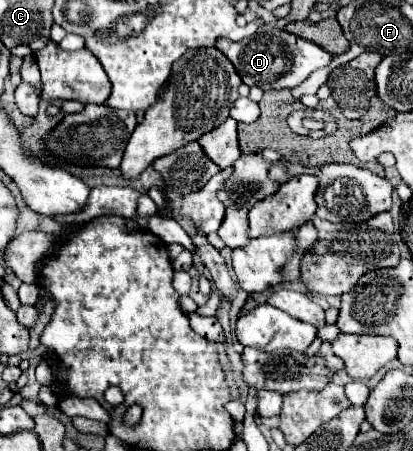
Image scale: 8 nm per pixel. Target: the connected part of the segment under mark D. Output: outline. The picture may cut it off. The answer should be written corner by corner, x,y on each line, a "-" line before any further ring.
273,29
273,33
269,33
269,35
249,37
249,39
237,41
237,43
233,43
229,39
217,39
215,47
221,49
227,55
227,59
235,65
235,69
245,85
261,87
263,91
297,87
313,71
325,69
333,61
333,55
329,51
325,51
323,47
319,47
307,39
301,39
293,33
287,33
283,29

